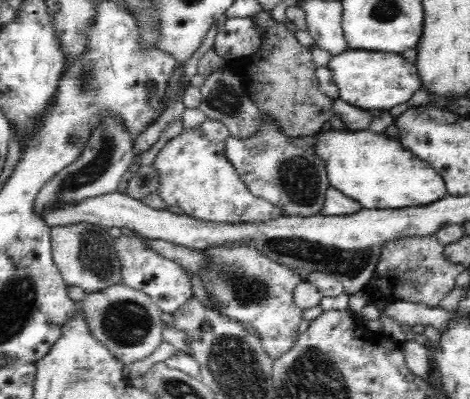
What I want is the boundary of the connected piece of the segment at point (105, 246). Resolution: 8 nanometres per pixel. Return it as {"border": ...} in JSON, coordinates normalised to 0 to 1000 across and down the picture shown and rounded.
{"border":[[[187,556],[126,561],[106,569],[106,602],[113,654],[143,717],[166,717],[185,734],[196,734],[260,709],[243,599],[226,569]]]}

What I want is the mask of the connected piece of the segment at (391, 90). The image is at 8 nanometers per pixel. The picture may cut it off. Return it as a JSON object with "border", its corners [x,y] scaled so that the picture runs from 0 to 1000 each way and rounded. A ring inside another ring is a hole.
{"border":[[[740,123],[706,140],[696,168],[721,226],[721,246],[781,278],[828,278],[843,261],[872,251],[881,231],[896,221],[896,195],[889,190],[883,158],[868,155],[855,135],[830,128]]]}

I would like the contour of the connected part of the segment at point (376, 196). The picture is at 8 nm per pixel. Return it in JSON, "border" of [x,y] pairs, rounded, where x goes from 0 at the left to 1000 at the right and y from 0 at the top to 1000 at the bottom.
{"border":[[[700,323],[670,336],[670,358],[660,376],[689,398],[702,466],[726,479],[740,496],[751,496],[770,524],[868,524],[870,519],[906,516],[936,504],[953,486],[947,451],[919,416],[885,393],[872,376],[860,376],[847,348],[834,351],[821,343],[817,331]]]}

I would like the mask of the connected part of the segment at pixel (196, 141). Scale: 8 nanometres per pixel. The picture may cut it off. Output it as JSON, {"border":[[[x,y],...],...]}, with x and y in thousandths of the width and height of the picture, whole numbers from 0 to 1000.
{"border":[[[426,316],[389,326],[379,341],[357,353],[336,383],[319,421],[328,421],[330,441],[338,446],[336,489],[345,494],[347,511],[381,516],[387,536],[404,546],[438,549],[445,556],[566,556],[568,549],[600,541],[594,521],[574,511],[564,496],[540,491],[515,446],[506,441],[496,409],[479,388],[479,356],[462,356],[434,338]]]}

